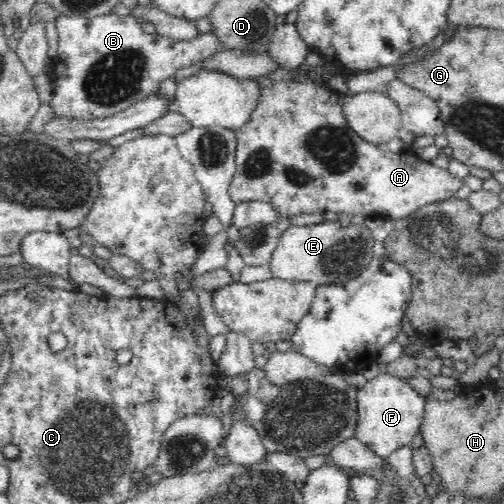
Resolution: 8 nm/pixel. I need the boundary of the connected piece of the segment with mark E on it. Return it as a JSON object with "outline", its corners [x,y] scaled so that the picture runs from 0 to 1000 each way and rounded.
{"outline":[[[653,431],[651,438],[621,448],[583,446],[567,454],[534,516],[532,530],[538,548],[567,558],[615,560],[629,569],[639,563],[683,567],[694,556],[708,552],[740,516],[738,490],[742,480],[728,450],[704,448],[692,438],[688,438],[690,448],[683,450],[681,438],[667,438],[661,431]]]}

